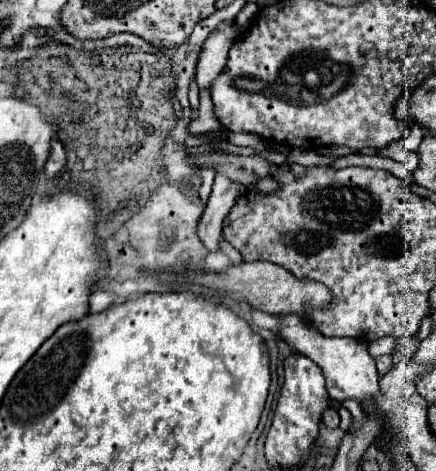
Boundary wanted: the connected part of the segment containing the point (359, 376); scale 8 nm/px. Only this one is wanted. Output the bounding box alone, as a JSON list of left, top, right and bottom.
[278,316,380,406]

